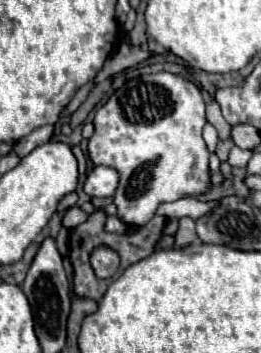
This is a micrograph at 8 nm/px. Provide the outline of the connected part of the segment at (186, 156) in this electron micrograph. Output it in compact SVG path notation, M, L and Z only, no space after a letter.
M169 72L143 74L139 78L127 80L95 112L95 132L89 138L89 158L95 166L109 166L119 172L119 188L113 196L113 202L117 206L117 216L123 222L141 226L153 218L161 202L203 194L211 188L209 150L201 136L205 122L205 100L199 86L183 76Z

